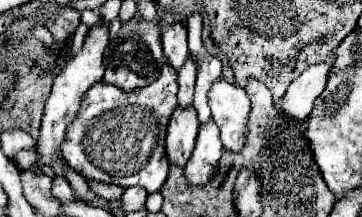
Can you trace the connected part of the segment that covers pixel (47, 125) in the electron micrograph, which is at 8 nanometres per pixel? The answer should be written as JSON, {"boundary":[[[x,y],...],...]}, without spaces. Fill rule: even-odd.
{"boundary":[[[103,23],[97,25],[97,27],[91,27],[89,33],[87,33],[87,37],[85,37],[83,49],[55,77],[51,95],[49,95],[49,99],[45,103],[45,113],[43,113],[43,123],[41,123],[41,135],[39,135],[39,141],[37,141],[37,147],[35,147],[35,151],[37,151],[37,165],[31,169],[33,175],[45,175],[43,167],[51,167],[53,159],[59,155],[61,143],[63,143],[65,133],[67,133],[67,125],[75,119],[83,93],[93,83],[101,81],[101,77],[103,77],[103,71],[105,71],[103,69],[103,51],[105,51],[107,45],[109,45],[109,31],[107,31],[107,27]]]}

